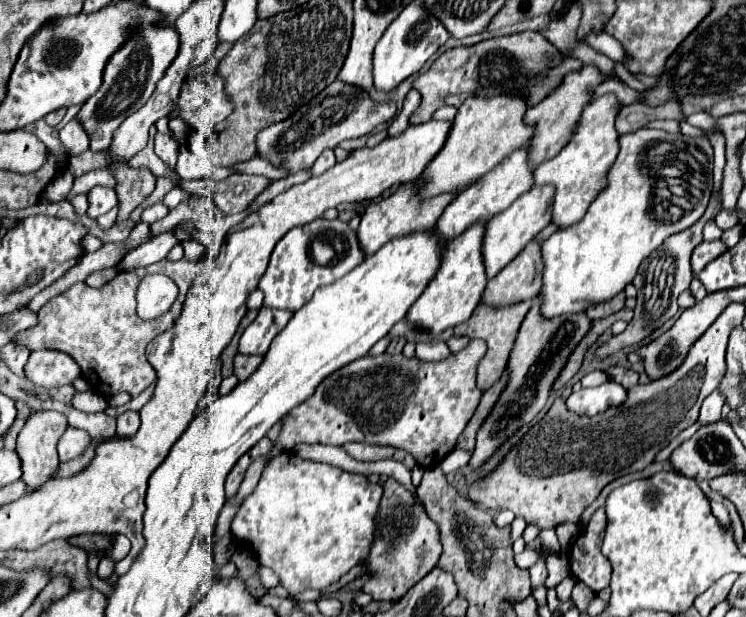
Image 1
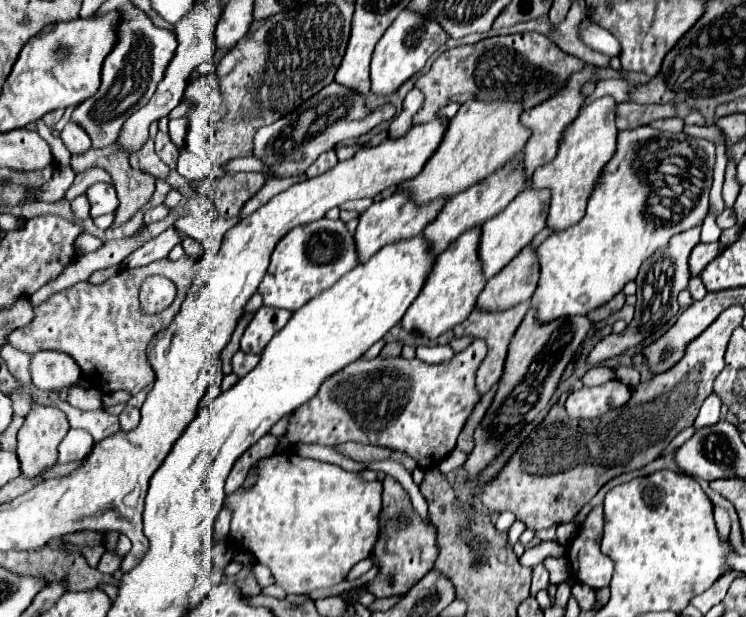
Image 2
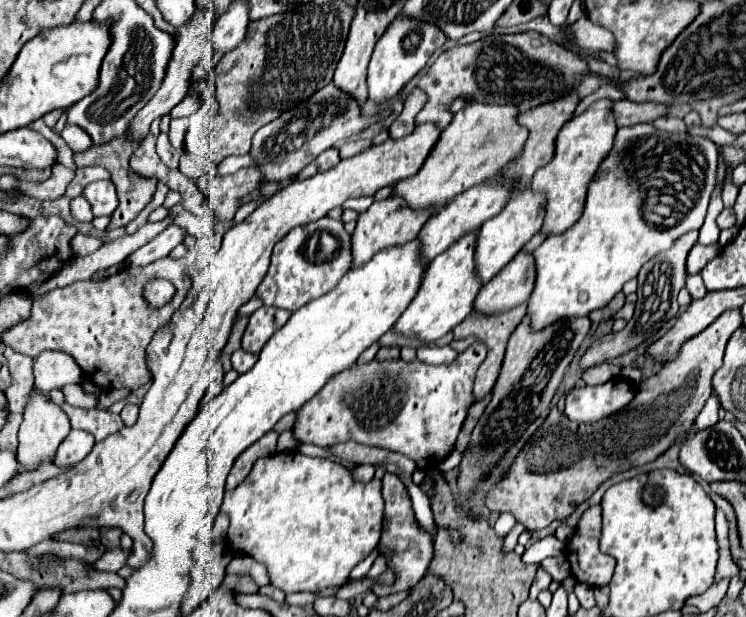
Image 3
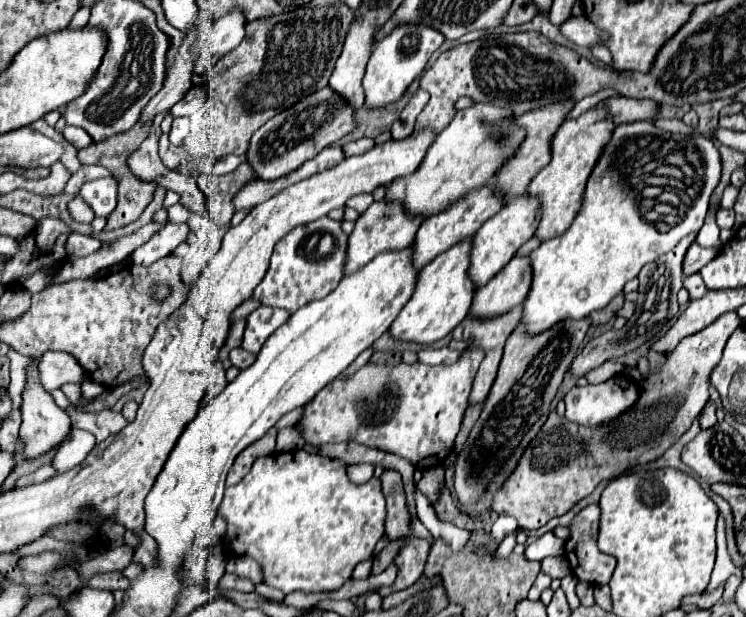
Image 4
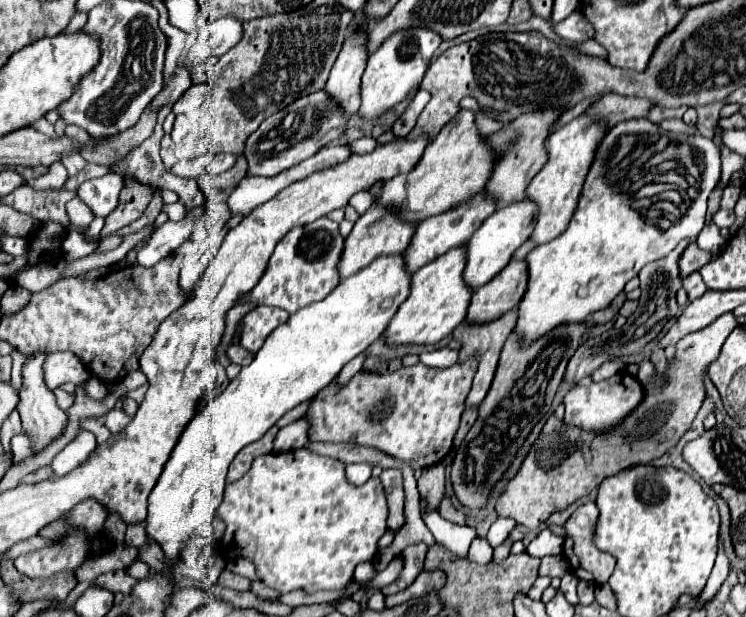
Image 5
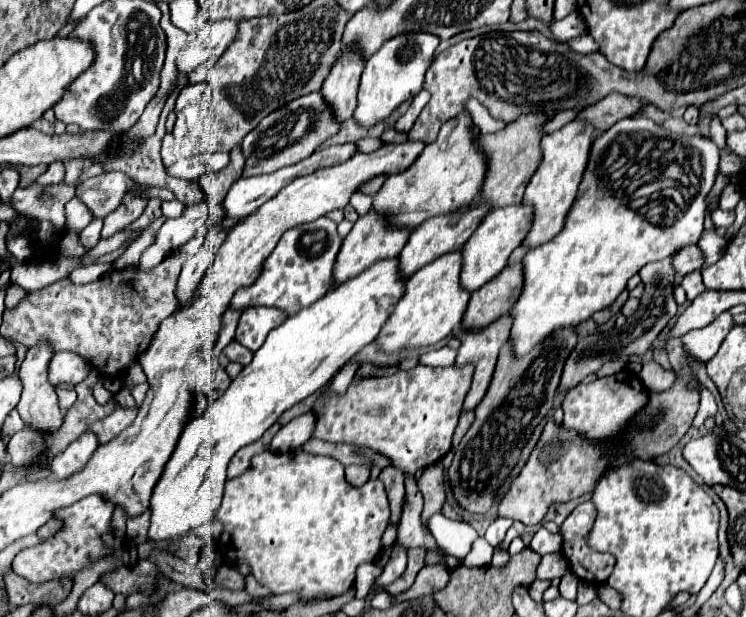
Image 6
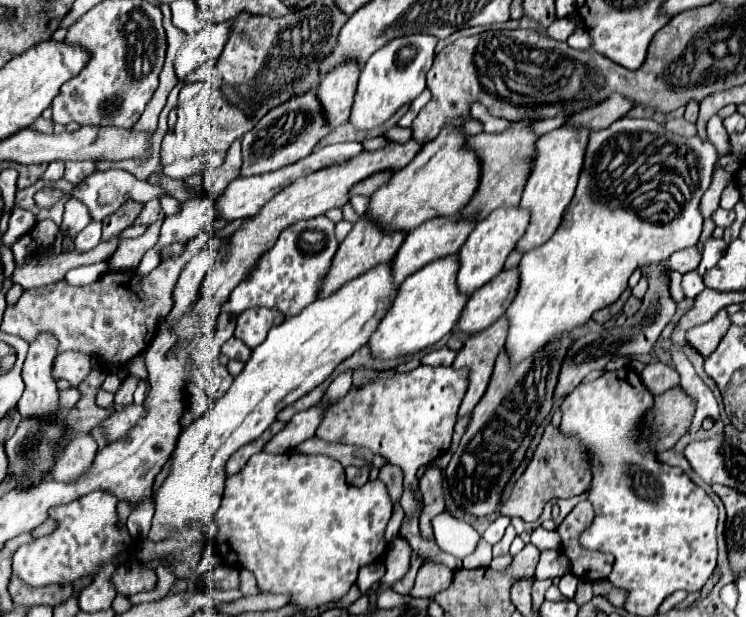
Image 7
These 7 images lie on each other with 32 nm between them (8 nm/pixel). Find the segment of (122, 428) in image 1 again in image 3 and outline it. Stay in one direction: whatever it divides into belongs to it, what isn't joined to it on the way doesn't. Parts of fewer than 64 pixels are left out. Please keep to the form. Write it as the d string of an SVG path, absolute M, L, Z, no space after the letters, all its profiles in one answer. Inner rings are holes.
M126 404L124 410L120 412L120 418L122 418L124 426L134 426L136 420L138 420L138 406L134 406L134 404Z

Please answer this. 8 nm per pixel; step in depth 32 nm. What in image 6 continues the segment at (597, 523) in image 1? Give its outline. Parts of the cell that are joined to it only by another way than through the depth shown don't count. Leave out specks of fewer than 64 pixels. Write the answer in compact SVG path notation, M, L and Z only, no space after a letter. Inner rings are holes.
M582 502L562 524L562 552L566 554L572 572L586 582L602 584L608 580L614 568L614 556L602 554L586 544L586 538L596 520L596 508L592 502Z

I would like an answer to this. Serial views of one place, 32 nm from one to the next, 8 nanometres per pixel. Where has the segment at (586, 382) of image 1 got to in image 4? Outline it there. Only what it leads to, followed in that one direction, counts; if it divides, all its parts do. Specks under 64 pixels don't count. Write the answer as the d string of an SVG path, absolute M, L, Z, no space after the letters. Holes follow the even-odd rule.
M606 361L601 366L587 373L585 377L590 384L598 384L614 377L621 369L621 364L613 361Z

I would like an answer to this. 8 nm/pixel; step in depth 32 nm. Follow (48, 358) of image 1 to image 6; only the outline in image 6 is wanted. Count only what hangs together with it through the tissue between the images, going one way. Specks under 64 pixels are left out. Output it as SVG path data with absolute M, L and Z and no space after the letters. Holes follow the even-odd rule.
M54 352L48 362L48 382L58 386L62 382L78 384L88 376L90 368L74 352Z

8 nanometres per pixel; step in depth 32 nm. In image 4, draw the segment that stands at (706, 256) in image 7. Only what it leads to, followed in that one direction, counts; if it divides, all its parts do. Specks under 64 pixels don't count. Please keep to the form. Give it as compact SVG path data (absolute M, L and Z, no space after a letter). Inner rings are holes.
M720 200L716 204L710 204L708 208L708 216L706 216L706 222L702 226L702 230L698 232L698 238L696 242L704 248L708 246L714 246L714 248L722 248L722 242L720 242L720 228L716 224L716 212L720 210Z

